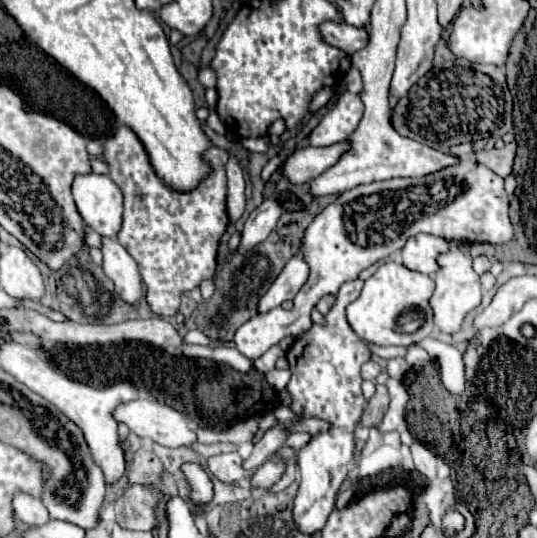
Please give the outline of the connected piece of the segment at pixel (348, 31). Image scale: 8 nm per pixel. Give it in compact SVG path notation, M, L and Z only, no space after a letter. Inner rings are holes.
M324 21L320 25L320 35L324 43L338 47L340 51L354 55L362 47L368 45L368 33L366 29L358 29L346 23L334 23L334 21Z

